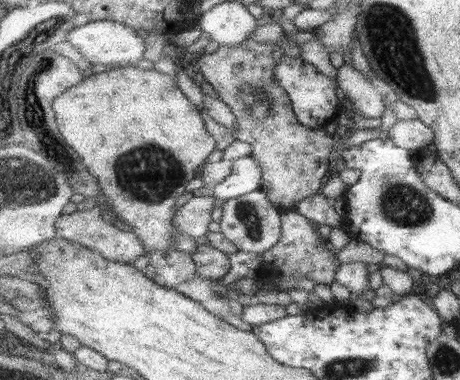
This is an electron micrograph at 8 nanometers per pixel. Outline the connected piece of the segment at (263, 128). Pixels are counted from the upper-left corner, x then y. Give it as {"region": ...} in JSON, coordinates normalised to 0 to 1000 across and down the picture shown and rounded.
{"region":[[[541,103],[522,121],[480,121],[461,142],[437,142],[430,158],[443,211],[459,221],[476,258],[515,305],[511,363],[550,389],[550,413],[565,429],[572,447],[565,497],[613,555],[643,550],[659,526],[696,505],[722,445],[717,405],[735,374],[709,347],[704,332],[674,337],[648,316],[630,250],[604,224],[604,208],[600,208],[600,174],[615,147],[617,132],[611,132],[604,116],[565,116]]]}

